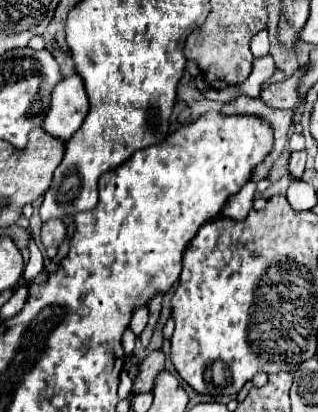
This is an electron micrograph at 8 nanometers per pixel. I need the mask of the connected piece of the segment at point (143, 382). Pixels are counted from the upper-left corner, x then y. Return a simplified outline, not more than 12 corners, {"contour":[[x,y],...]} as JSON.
{"contour":[[153,350],[139,364],[133,392],[151,392],[165,354]]}

